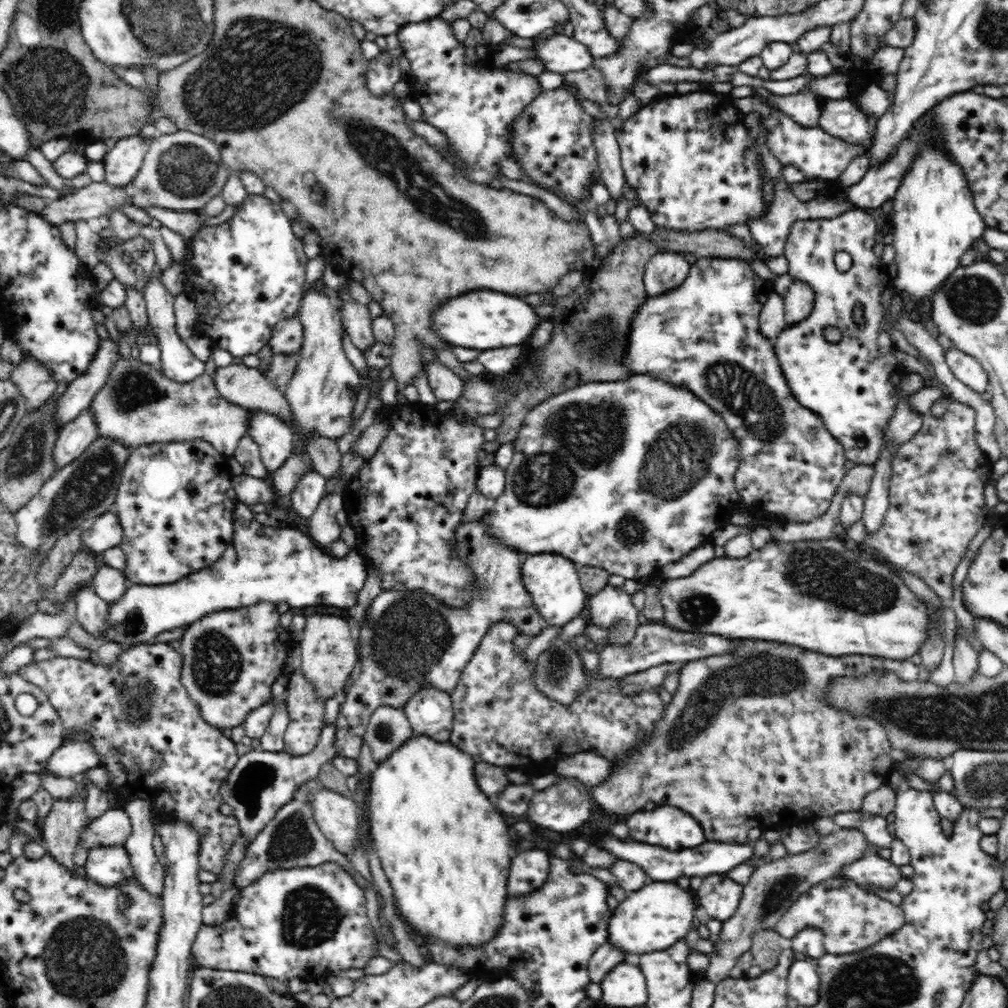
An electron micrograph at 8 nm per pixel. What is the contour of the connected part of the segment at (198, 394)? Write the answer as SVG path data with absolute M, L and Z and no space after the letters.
M120 358L112 366L112 371L103 390L96 396L90 406L96 418L100 438L112 438L122 445L131 448L131 452L140 445L156 442L188 442L188 439L203 439L215 446L222 454L232 456L240 440L248 435L252 424L252 410L232 404L222 398L216 387L212 374L216 370L214 359L205 362L204 374L196 380L180 384L166 378L162 369L143 363L133 358Z

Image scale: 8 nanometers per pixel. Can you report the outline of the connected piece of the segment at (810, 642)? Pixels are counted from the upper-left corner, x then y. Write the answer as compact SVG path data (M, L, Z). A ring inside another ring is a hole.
M824 539L772 540L744 558L714 557L690 576L659 583L659 599L664 607L662 623L676 630L784 642L831 657L868 655L904 662L919 653L932 611L896 573L890 571L888 564L878 564L874 559L864 560L862 554L848 550L842 542Z

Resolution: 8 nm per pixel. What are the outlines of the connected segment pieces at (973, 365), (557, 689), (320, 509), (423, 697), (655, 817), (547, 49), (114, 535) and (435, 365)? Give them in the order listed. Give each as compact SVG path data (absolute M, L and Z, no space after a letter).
M952 346L945 352L945 361L954 376L966 386L978 394L988 390L988 374L972 355Z
M580 615L573 618L562 627L562 631L554 639L553 644L538 656L535 684L539 687L539 690L543 691L546 697L550 697L550 699L554 699L554 701L558 701L562 705L568 706L572 704L575 701L576 694L583 693L588 686L588 673L584 671L584 664L581 662L581 658L577 658L573 654L573 650L565 644L565 640L573 634L576 634L576 636L581 635L586 626L588 626L586 621Z
M342 493L325 494L309 520L309 537L323 550L330 548L340 539L341 527L335 520L335 514L343 508Z
M424 686L404 702L402 711L415 734L430 734L438 741L450 743L453 702L447 690Z
M674 806L638 811L624 822L634 841L671 851L694 848L706 841L701 824Z
M554 33L552 36L538 38L534 42L536 44L532 44L530 52L534 53L533 59L544 64L546 71L563 75L594 65L595 58L590 55L588 47L574 40L573 36Z
M106 511L89 523L81 535L84 546L96 554L102 554L109 548L119 546L123 540L123 526L116 512Z
M439 360L422 366L422 370L426 371L430 388L438 402L452 401L456 404L456 400L464 394L464 381Z

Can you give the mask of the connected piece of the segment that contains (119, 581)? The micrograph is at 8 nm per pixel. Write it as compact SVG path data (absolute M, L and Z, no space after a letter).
M104 564L101 565L100 570L96 570L90 582L93 591L109 605L122 598L128 585L124 573Z

